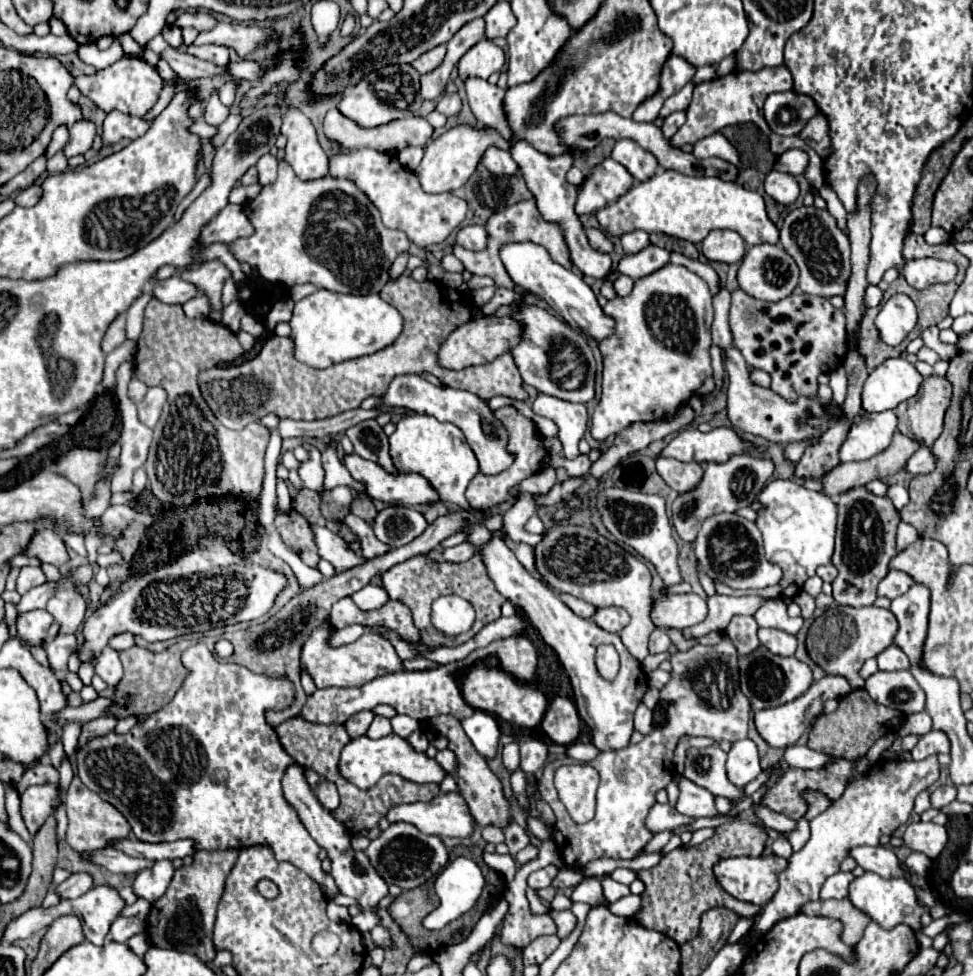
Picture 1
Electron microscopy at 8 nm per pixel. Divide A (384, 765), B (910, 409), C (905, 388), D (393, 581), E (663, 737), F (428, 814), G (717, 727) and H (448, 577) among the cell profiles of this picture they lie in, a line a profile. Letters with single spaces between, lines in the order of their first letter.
A
B
C
D H
E G
F

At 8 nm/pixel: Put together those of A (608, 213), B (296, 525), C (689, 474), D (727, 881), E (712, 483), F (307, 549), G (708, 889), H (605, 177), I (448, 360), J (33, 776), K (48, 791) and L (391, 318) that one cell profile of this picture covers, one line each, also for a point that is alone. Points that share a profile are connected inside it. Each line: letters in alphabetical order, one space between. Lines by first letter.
A
B F
C
D
E
G
H
I
J
K
L

